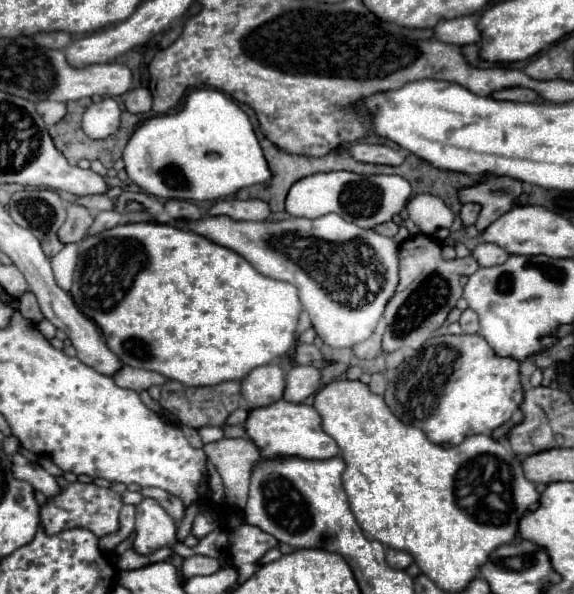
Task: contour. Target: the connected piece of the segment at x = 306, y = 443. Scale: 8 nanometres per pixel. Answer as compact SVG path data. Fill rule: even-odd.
M280 400L266 408L254 408L246 420L246 430L248 430L248 436L262 450L264 458L302 456L308 460L326 460L340 454L336 440L322 430L322 418L314 406Z

